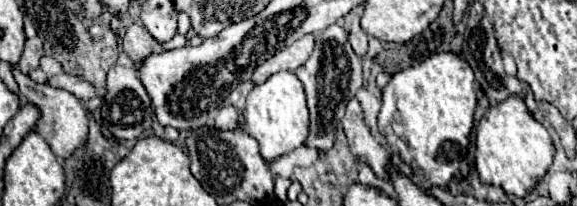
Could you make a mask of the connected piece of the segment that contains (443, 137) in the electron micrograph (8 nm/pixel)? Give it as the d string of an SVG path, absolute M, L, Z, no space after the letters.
M451 52L432 53L424 61L412 65L407 70L393 74L389 84L383 88L383 106L379 112L379 128L387 132L387 140L393 152L407 164L415 166L421 172L421 184L425 188L431 186L447 186L447 182L459 170L463 156L467 154L469 136L473 128L473 112L478 99L478 88L471 66Z

